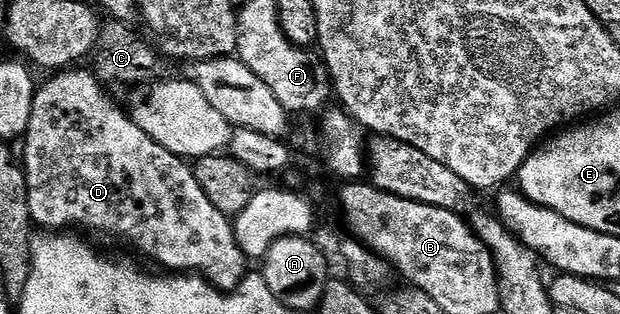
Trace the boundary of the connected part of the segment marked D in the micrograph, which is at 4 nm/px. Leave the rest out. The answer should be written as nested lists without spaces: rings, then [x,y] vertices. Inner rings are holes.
[[[61,69],[56,72],[54,79],[49,79],[45,84],[38,86],[33,92],[33,104],[29,124],[23,136],[25,142],[25,159],[23,155],[23,166],[25,169],[25,180],[29,190],[29,218],[38,228],[49,233],[61,233],[66,229],[80,229],[82,232],[94,231],[97,235],[106,235],[109,239],[126,239],[139,254],[153,263],[158,263],[158,268],[169,273],[196,273],[208,281],[219,291],[233,291],[245,280],[247,274],[247,260],[243,249],[239,249],[239,241],[233,232],[233,224],[230,216],[224,215],[211,201],[207,201],[207,193],[199,185],[199,181],[193,175],[193,168],[181,156],[163,149],[139,125],[135,125],[132,118],[124,110],[117,111],[117,107],[105,96],[106,88],[99,82],[92,70],[77,71],[81,69]]]

